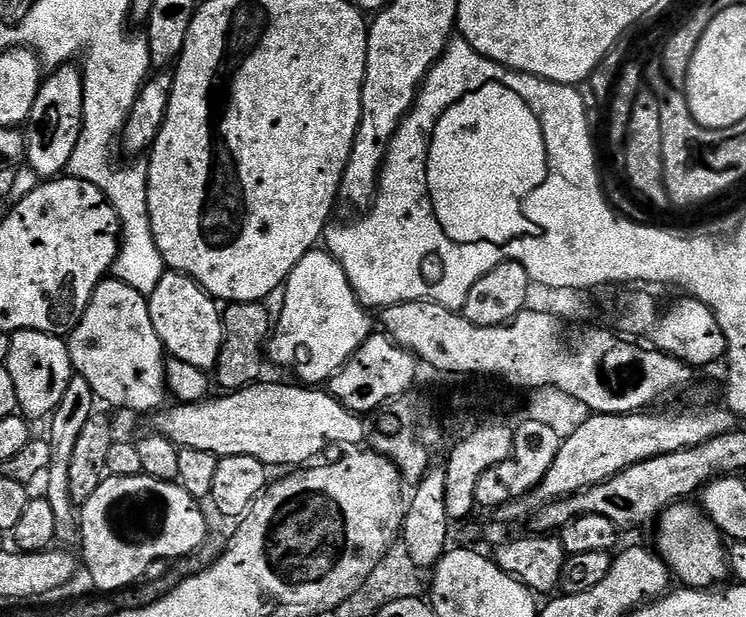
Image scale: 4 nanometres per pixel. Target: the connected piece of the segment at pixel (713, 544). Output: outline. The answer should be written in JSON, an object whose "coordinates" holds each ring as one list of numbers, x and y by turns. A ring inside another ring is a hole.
{"coordinates":[[677,502,661,512,655,521,654,551,673,577,685,588,713,589,730,576,730,552,725,537,711,516,696,502],[725,544,725,548,724,548]]}

